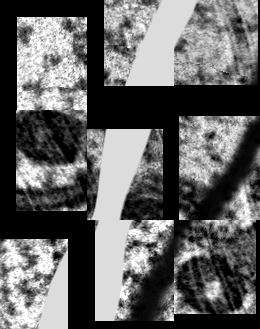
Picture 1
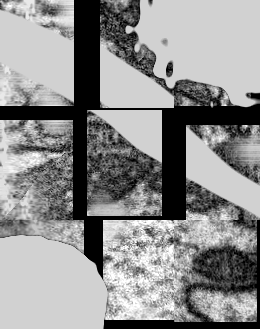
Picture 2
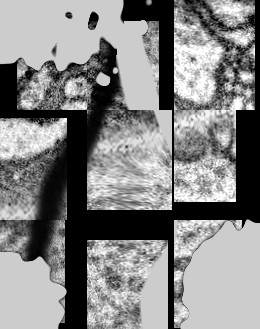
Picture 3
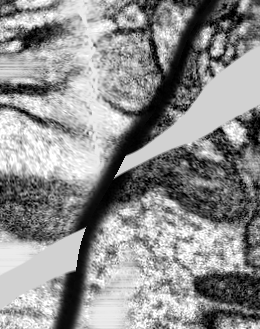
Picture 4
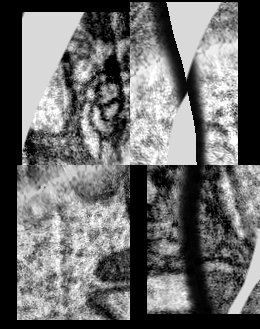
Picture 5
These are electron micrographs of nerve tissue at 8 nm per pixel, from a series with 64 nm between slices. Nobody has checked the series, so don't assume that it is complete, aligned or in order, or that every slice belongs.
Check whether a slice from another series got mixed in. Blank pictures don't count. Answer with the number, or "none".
1

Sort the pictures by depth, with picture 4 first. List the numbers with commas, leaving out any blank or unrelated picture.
4, 5, 2, 3

